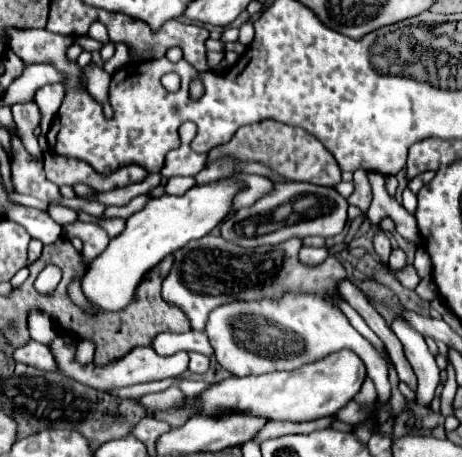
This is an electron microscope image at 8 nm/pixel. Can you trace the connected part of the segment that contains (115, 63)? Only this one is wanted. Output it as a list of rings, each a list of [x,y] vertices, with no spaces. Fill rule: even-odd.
[[[115,44],[114,55],[103,63],[103,69],[113,75],[118,69],[130,62],[129,50],[125,44]]]

